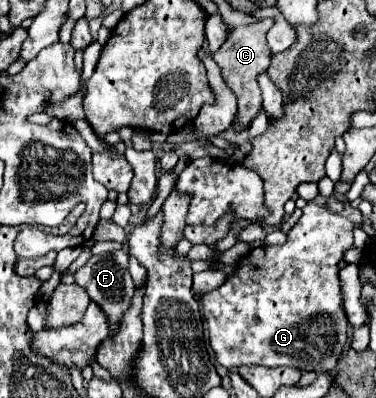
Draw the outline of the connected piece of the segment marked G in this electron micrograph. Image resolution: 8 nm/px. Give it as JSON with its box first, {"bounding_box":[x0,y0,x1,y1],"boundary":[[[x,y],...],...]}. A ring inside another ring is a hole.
{"bounding_box":[200,201,354,373],"boundary":[[[312,201],[302,211],[304,215],[290,229],[284,245],[262,245],[252,249],[238,261],[236,271],[226,275],[226,281],[218,289],[200,297],[208,321],[210,345],[218,363],[230,371],[242,365],[288,365],[300,371],[326,373],[336,367],[348,343],[348,315],[340,287],[340,257],[354,245],[354,223]]]}

